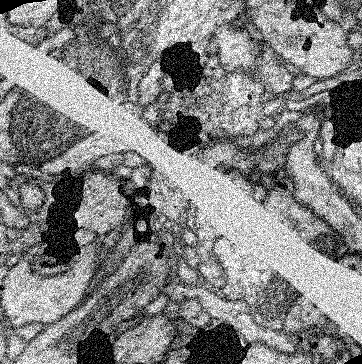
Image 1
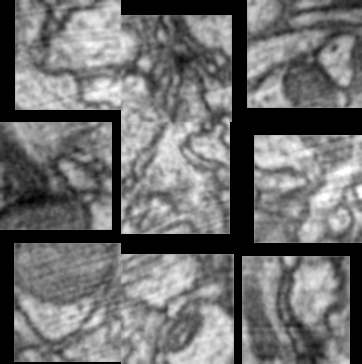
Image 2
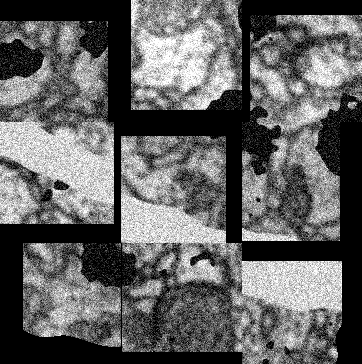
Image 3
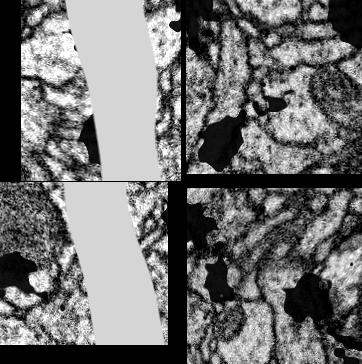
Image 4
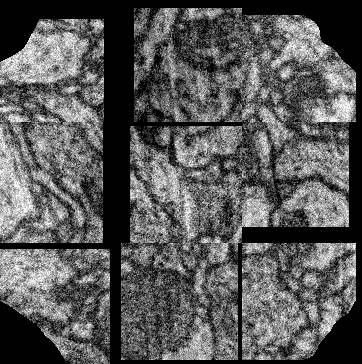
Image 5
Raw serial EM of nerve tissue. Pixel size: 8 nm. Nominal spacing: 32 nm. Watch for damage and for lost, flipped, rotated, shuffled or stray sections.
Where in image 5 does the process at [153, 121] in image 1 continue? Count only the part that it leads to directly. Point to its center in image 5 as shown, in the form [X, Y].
[142, 255]

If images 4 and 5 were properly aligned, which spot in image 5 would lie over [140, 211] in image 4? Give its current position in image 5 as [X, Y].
[174, 257]

